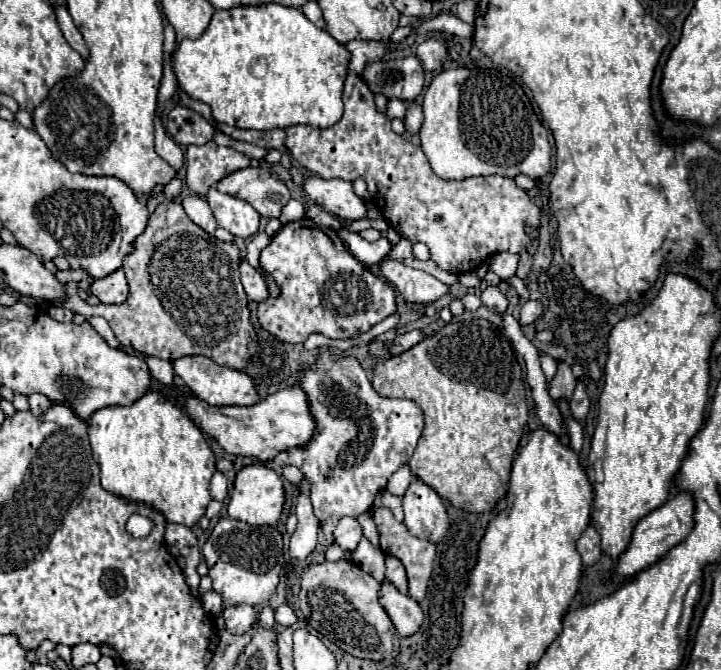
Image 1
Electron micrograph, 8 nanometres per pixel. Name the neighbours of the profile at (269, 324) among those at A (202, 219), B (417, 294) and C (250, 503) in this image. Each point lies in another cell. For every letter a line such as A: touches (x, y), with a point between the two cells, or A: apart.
A: apart
B: touches (388, 283)
C: apart

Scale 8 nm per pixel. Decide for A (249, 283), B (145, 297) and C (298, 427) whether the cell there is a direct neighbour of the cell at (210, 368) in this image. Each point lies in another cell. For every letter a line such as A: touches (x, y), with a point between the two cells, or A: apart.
A: apart
B: touches (210, 359)
C: touches (220, 406)

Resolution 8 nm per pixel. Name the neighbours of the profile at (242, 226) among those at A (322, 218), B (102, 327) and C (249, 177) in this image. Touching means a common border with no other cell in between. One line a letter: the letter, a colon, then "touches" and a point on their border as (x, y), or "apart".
A: apart
B: apart
C: touches (240, 199)

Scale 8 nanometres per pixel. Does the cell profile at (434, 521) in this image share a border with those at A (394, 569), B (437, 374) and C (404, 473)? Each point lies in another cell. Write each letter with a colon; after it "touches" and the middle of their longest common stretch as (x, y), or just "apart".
A: apart
B: touches (432, 489)
C: touches (407, 488)

